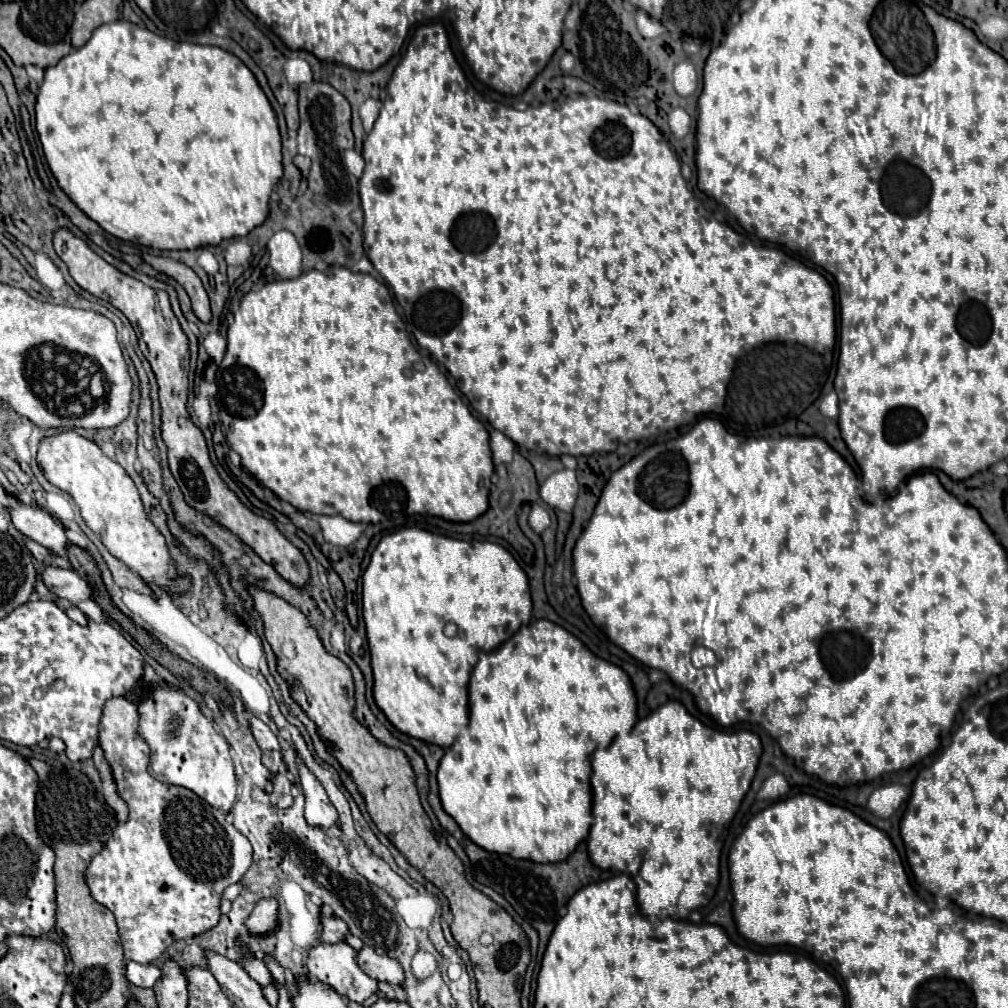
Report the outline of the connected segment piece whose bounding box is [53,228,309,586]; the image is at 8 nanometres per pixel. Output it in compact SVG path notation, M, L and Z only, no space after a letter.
M59 228L53 234L53 246L55 246L55 252L59 254L59 258L67 264L69 274L81 288L85 288L87 292L91 292L97 298L105 298L109 304L119 308L129 318L129 322L133 324L135 330L139 328L139 334L141 334L143 342L147 344L147 352L149 352L147 360L151 362L151 368L153 368L153 372L157 376L157 384L159 384L159 400L161 400L161 410L163 410L161 412L161 420L163 420L161 436L169 450L169 468L173 472L173 478L177 480L187 504L209 514L215 522L223 524L233 534L237 534L247 546L251 546L261 556L261 560L271 564L285 580L289 580L295 586L303 586L309 580L309 566L307 566L301 550L295 548L277 530L277 526L271 520L251 512L237 498L237 494L227 488L227 484L221 480L221 476L217 474L217 470L209 458L209 450L207 450L203 432L191 422L191 416L187 412L187 374L189 374L187 356L191 356L189 340L187 340L185 332L181 330L177 316L171 310L169 294L165 290L153 290L149 286L145 286L141 280L135 280L135 278L123 274L121 270L117 270L109 262L105 262L99 254L95 254L93 248L85 240L77 238L69 228Z

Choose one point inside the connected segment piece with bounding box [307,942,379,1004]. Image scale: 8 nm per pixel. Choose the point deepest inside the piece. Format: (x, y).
(336, 965)

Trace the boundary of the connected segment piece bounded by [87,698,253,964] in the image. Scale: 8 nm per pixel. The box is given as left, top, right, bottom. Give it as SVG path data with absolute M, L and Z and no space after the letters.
M111 698L101 716L99 742L107 762L111 764L119 796L129 804L129 820L117 824L109 842L91 860L87 868L87 886L91 896L115 914L121 944L125 948L125 960L151 964L161 958L175 940L197 936L217 926L221 918L221 894L229 884L235 884L245 876L251 866L253 850L249 840L227 822L221 810L215 810L191 790L163 784L149 774L149 746L137 728L137 706L125 698Z

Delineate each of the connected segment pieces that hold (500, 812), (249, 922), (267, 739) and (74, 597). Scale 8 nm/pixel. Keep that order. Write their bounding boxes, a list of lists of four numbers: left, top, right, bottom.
[[437,620,637,862],[245,898,279,936],[251,718,279,750],[43,566,93,604]]

